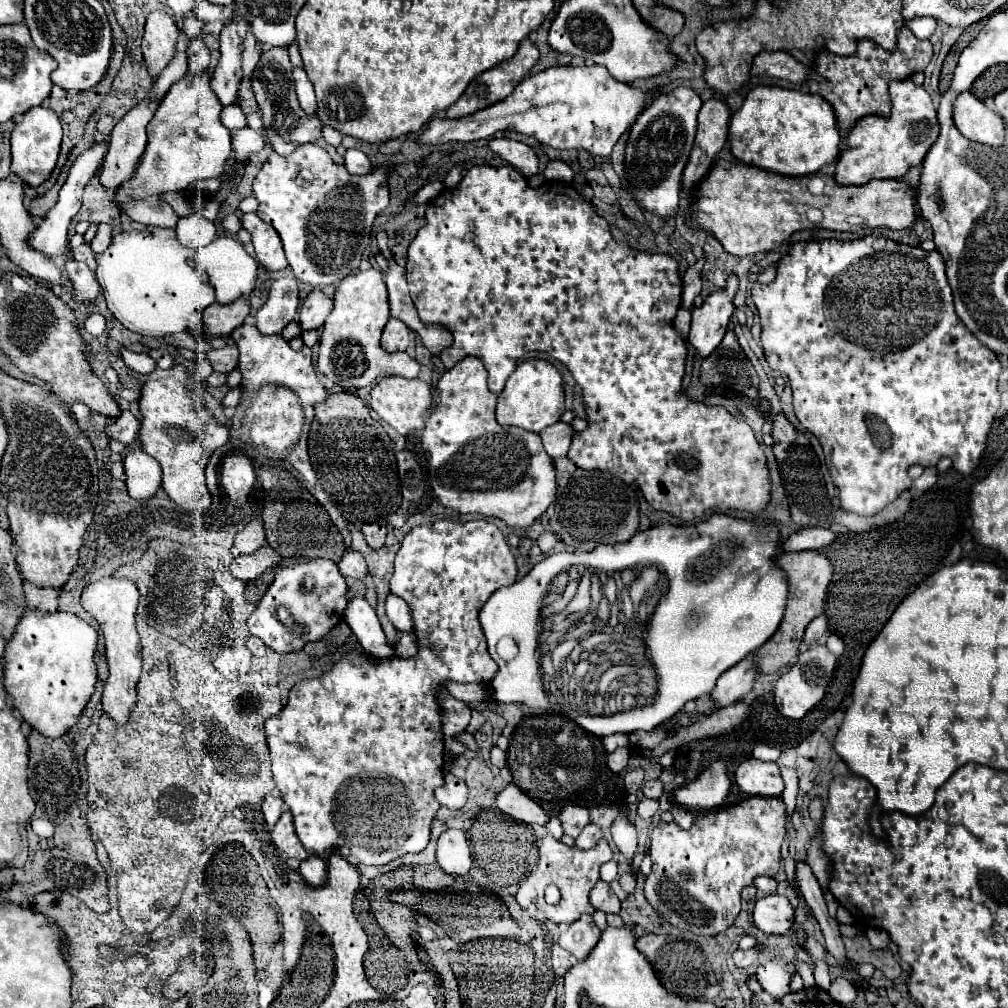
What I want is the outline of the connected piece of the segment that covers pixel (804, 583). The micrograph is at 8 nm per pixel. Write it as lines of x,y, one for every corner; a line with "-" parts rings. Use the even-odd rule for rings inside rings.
806,550
806,552
784,552
784,554
778,554
774,562
776,562
778,568
784,568
784,572
788,576
788,592
790,594
788,594
786,612
784,612
784,618
782,618
778,630
774,632
774,636
766,644
762,644
758,648
758,652
754,656
760,672
764,672
764,674
776,672
782,666
788,666
788,664
796,662
798,646
802,642
802,634
804,634
808,622
824,612
828,584
830,584
832,574
834,574
832,562
824,554
812,552
812,550

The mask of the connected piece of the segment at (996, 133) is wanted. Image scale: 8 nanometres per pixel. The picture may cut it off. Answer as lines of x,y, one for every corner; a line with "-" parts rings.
970,92
962,94
960,100
954,104
954,122
956,128
968,140
988,144
988,146
1002,146
1006,126
1004,120
982,100
972,96

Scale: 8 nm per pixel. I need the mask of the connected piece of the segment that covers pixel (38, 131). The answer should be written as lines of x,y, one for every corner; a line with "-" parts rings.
36,106
20,116
12,130
12,172
18,174
26,184
38,188
46,182
56,166
62,142
62,124
60,116
52,108

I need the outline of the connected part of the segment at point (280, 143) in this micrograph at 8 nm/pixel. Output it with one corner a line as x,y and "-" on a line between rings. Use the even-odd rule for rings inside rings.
270,48
266,52
262,52
258,64
256,64
256,70
252,74
252,90
254,90
254,96
256,96
256,102
260,106
260,112
262,112
262,120
264,120
264,132
268,136
268,140
272,142
272,148
278,152
278,154
292,154
294,152
294,146
296,144
306,144
306,142
314,142
314,144
320,144
330,156
334,162
338,164
344,164
344,158
336,152
334,146
330,146
320,128
322,128
322,122
316,118
316,116
308,116
300,110
300,106
294,102
294,80
292,80
292,64
290,64
290,58
288,58
288,52
284,48

